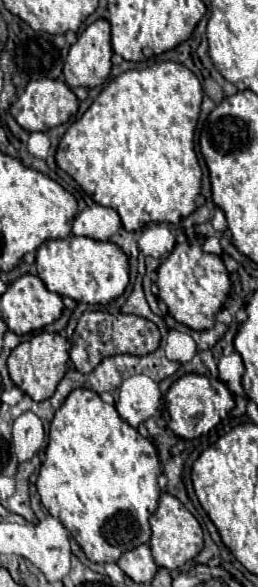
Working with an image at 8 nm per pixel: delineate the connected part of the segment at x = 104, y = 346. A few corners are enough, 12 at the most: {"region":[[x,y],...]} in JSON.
{"region":[[85,312],[71,362],[89,374],[105,356],[159,348],[155,322]]}

